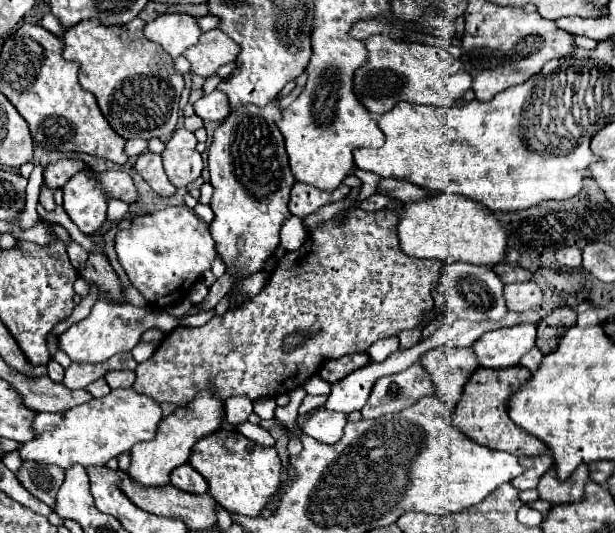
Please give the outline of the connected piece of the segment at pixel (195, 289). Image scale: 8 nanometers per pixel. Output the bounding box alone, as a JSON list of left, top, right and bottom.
[188,281,208,305]

